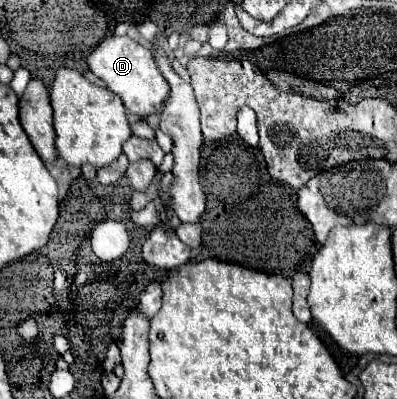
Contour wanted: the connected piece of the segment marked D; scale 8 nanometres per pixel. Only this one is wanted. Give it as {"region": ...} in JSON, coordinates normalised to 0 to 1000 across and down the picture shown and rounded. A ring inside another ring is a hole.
{"region":[[[325,90],[264,95],[244,115],[244,125],[234,125],[219,140],[219,165],[239,190],[249,190],[264,206],[264,216],[285,236],[305,241],[305,251],[315,256],[315,271],[350,296],[370,296],[375,286],[395,286],[421,246],[421,231],[426,231],[421,206],[401,185],[380,130],[370,120],[360,120],[355,110],[345,110],[340,100],[330,100]]]}

